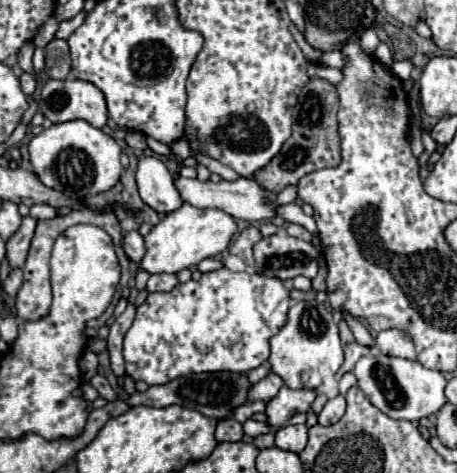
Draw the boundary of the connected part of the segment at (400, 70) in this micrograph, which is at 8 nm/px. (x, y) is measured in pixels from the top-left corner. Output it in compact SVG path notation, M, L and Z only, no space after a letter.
M404 60L402 63L394 62L391 66L391 70L397 78L404 81L410 78L413 65L409 60Z

